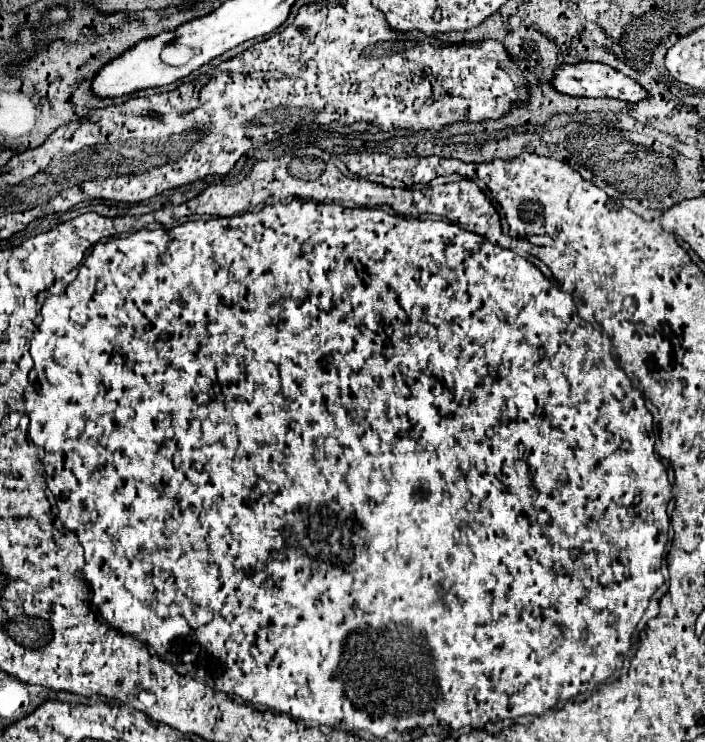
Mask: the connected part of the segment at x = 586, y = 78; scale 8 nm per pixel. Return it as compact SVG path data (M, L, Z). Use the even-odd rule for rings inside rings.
M580 62L580 64L560 64L554 70L554 76L550 80L550 84L554 86L554 90L568 94L568 96L586 96L586 98L618 98L624 102L640 102L644 100L648 94L646 90L630 80L628 76L616 72L614 68L600 64L600 62Z

